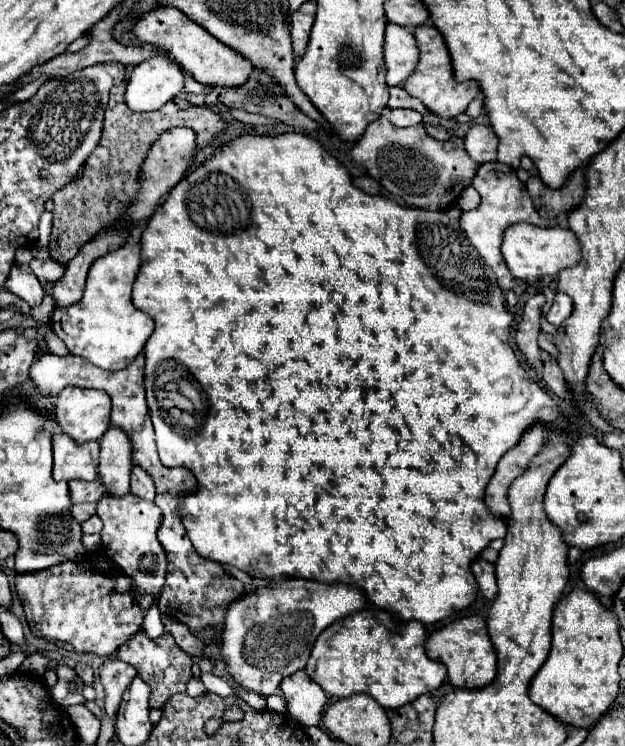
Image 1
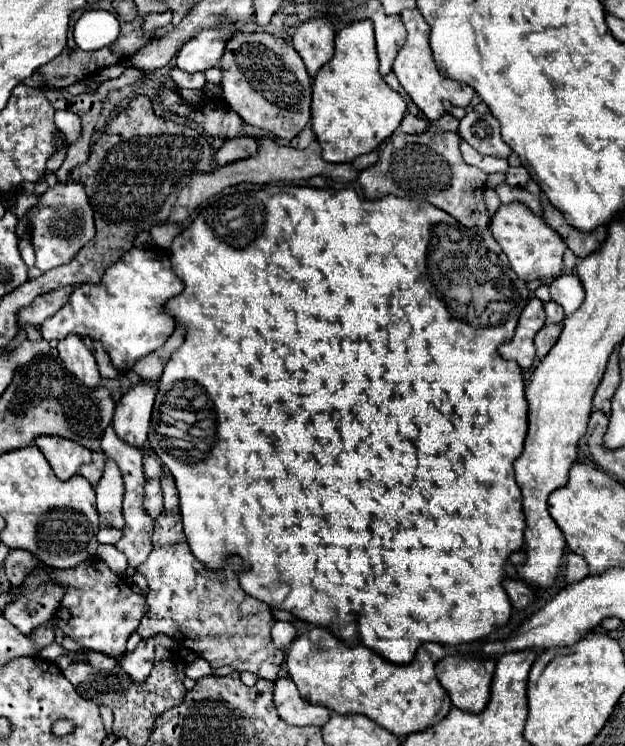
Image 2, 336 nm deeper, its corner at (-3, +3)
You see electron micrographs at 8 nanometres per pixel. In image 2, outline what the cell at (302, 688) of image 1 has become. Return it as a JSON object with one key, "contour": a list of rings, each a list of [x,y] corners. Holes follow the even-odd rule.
{"contour":[[[283,676],[275,682],[275,692],[273,692],[273,700],[277,706],[279,716],[287,722],[287,724],[295,724],[295,726],[323,726],[329,716],[331,710],[321,706],[321,704],[311,704],[305,698],[301,698],[295,682],[289,676]]]}

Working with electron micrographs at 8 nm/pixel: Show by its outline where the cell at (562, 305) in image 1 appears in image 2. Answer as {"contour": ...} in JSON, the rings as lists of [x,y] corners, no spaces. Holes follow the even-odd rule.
{"contour":[[[561,274],[557,280],[549,284],[549,288],[553,302],[563,306],[567,316],[575,312],[583,302],[583,286],[575,274]]]}

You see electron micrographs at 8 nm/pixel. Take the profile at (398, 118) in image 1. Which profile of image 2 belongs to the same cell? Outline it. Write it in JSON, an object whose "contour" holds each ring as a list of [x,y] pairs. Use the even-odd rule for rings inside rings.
{"contour":[[[407,114],[407,116],[401,120],[401,126],[399,126],[399,130],[407,132],[407,134],[413,134],[413,132],[425,132],[427,124],[429,124],[429,122],[427,122],[425,118],[419,118],[419,116]]]}

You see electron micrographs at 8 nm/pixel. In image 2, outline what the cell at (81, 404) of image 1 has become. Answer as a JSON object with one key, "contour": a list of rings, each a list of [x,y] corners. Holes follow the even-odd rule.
{"contour":[[[67,336],[63,340],[59,340],[57,344],[59,350],[59,358],[63,360],[65,368],[77,378],[81,380],[87,388],[97,388],[101,374],[95,362],[93,352],[83,344],[83,340],[79,336]]]}

